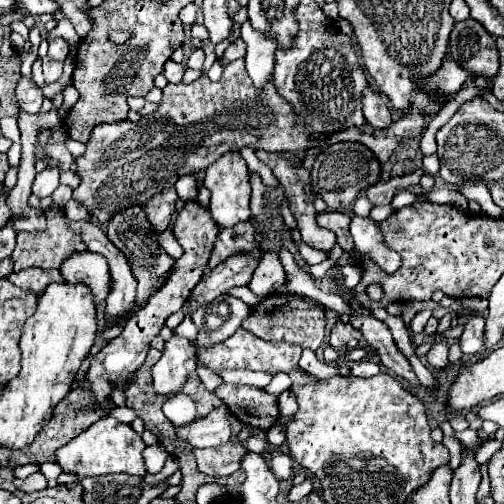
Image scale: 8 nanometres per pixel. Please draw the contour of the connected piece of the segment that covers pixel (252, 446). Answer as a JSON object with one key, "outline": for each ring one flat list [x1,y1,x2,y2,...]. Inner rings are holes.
{"outline":[[249,438,247,442,243,442,251,452,255,452,255,454,261,454,261,456,265,456,267,452,269,452,269,446,267,446,267,442,265,440,261,440,261,438]]}

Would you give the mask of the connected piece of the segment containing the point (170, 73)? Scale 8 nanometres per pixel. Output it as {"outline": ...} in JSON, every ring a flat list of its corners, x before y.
{"outline":[[169,60,165,64,165,78,171,82,171,84,179,84,183,80,183,72,185,72,185,66,183,64,175,64,173,60]]}

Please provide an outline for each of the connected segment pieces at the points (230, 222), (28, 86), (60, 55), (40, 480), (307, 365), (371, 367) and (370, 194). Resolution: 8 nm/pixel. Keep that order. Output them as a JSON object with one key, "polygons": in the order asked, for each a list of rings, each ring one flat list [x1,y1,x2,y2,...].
{"polygons":[[[237,150,235,152,225,152,221,158,217,158,205,170,203,184,211,192,211,216,219,226,233,228,235,224,249,220,249,216,251,216,251,212,249,212,249,198,251,198,249,172,247,172,245,160,241,158,241,154]],[[21,78,21,82,17,84,17,100,19,100,19,106,23,112,29,112,29,114,37,114,41,110,41,102,43,102,43,92,37,84]],[[49,38,49,58,65,60,69,54,69,42,63,38]],[[35,472,35,474,31,474,25,480,19,480,17,478,17,488,23,490,23,492,39,492,39,490,45,490,47,488,47,478,41,472]],[[303,350,303,356,301,356,301,360,299,360,299,366,301,366,305,372,309,372,309,374,313,374,313,376,317,376,317,378,329,378,329,376,337,376,337,374,339,374,337,366,321,362,321,360,319,360,313,352,309,352,309,350]],[[363,360,363,362,353,362,351,364,351,372,353,372,353,376,367,378,367,376,373,376,373,374,381,374,383,368,379,364,375,364,375,362]],[[415,170,409,176,399,176,399,178,391,178,387,182,377,182,365,194,373,204,389,204,391,198,395,196,395,190,403,190,403,188,419,184,421,176,423,176,423,170]]]}

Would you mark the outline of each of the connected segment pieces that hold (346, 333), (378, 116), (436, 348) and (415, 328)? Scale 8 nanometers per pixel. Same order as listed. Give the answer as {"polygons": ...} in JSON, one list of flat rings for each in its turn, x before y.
{"polygons":[[[337,322,333,328,331,328,331,334,329,334,329,344,335,348,335,350,341,350,351,338,361,338,361,332,357,332,351,324,343,324,343,322]],[[369,86,363,90,363,114,375,128,387,128,391,124,391,114,383,96]],[[437,342,437,344,433,344,431,352,427,354,427,362,429,362,433,368,441,370,441,368,445,368,445,366,449,364,449,362,447,362,447,352,449,352,447,344,445,344,445,342]],[[422,310,419,312,411,323,411,330,414,334,421,333,428,321,428,318,432,316,432,310]]]}

